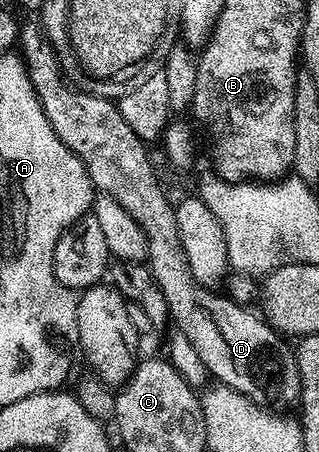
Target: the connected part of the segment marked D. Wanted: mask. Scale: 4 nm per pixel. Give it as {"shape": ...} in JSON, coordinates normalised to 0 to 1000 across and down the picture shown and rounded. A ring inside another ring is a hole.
{"shape":[[[63,58],[53,80],[56,102],[78,115],[78,137],[85,144],[85,168],[91,179],[110,184],[110,204],[141,241],[141,259],[166,277],[166,294],[191,303],[191,312],[235,345],[257,356],[266,374],[285,381],[285,405],[320,429],[354,436],[386,462],[436,498],[461,520],[461,569],[458,584],[486,606],[492,631],[517,648],[517,666],[530,681],[530,706],[539,717],[561,715],[558,739],[586,750],[596,765],[611,768],[611,777],[630,799],[639,801],[643,816],[655,823],[665,841],[683,843],[696,854],[730,856],[743,869],[784,874],[796,892],[815,896],[862,896],[878,892],[900,900],[937,889],[937,812],[918,801],[915,770],[887,768],[890,743],[865,732],[846,715],[818,710],[799,697],[774,690],[777,681],[743,675],[721,657],[683,662],[671,642],[643,639],[611,622],[605,604],[586,593],[586,571],[580,551],[561,538],[555,515],[552,480],[542,465],[539,442],[524,442],[511,434],[511,414],[486,398],[486,369],[473,363],[473,352],[461,345],[464,319],[429,303],[404,285],[404,274],[392,259],[379,259],[370,235],[342,217],[292,215],[282,199],[232,201],[204,177],[185,168],[182,115],[166,111],[157,95],[141,91],[132,58],[110,60]]]}

